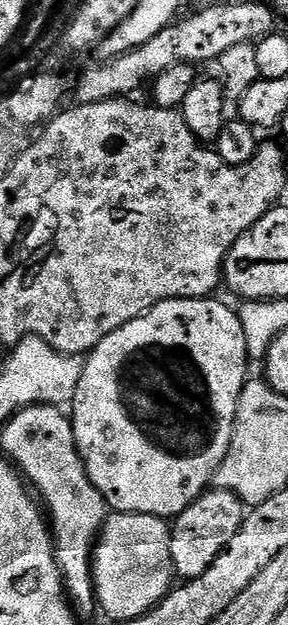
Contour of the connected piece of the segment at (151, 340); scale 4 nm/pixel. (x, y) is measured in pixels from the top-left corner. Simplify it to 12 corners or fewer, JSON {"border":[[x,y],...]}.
{"border":[[161,301],[85,358],[76,447],[115,513],[179,517],[230,450],[246,336]]}

